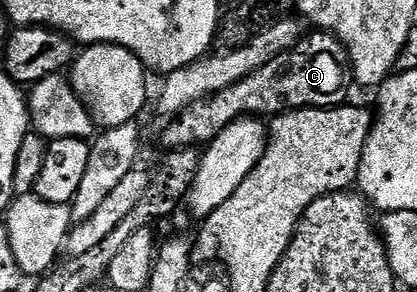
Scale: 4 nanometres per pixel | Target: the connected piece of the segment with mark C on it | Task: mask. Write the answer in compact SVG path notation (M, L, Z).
M308 33L292 50L269 60L269 64L257 72L174 115L163 130L163 142L168 151L199 148L211 143L225 127L239 118L263 114L274 116L304 108L326 108L338 99L335 97L342 92L347 78L349 82L347 49L339 39L334 34Z

